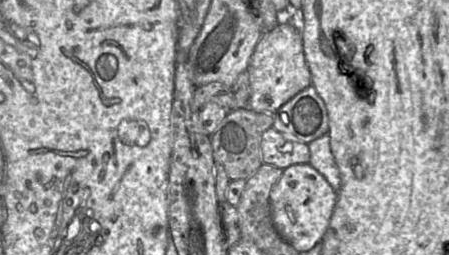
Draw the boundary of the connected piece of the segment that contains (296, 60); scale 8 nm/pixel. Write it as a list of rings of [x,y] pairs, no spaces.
[[[281,16],[280,22],[272,30],[263,33],[263,35],[260,37],[259,41],[257,42],[254,52],[251,56],[250,62],[248,64],[247,72],[249,74],[249,80],[250,80],[250,97],[247,102],[247,107],[249,107],[250,109],[256,112],[267,112],[267,113],[275,114],[282,105],[284,105],[297,93],[299,93],[300,91],[302,91],[303,89],[311,85],[311,73],[307,65],[304,50],[303,50],[302,33],[300,31],[300,17],[299,17],[299,26],[297,26],[292,20],[290,20],[289,16],[284,16],[284,17]]]

